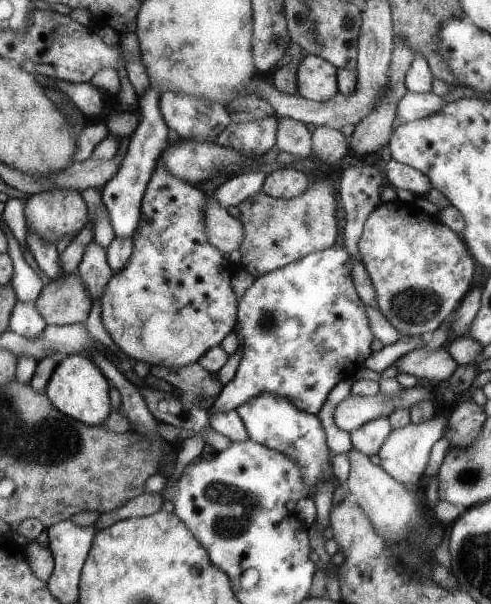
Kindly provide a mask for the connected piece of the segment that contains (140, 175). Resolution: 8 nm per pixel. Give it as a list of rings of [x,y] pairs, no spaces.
[[[149,88],[143,95],[136,97],[137,110],[140,118],[138,125],[133,133],[129,136],[129,146],[119,171],[113,175],[113,179],[109,179],[107,183],[100,189],[101,202],[109,215],[109,223],[113,229],[115,237],[133,237],[137,228],[140,215],[140,202],[145,192],[145,187],[151,178],[155,161],[157,157],[163,153],[163,149],[167,147],[171,134],[166,127],[163,117],[159,111],[160,94],[155,93]]]

